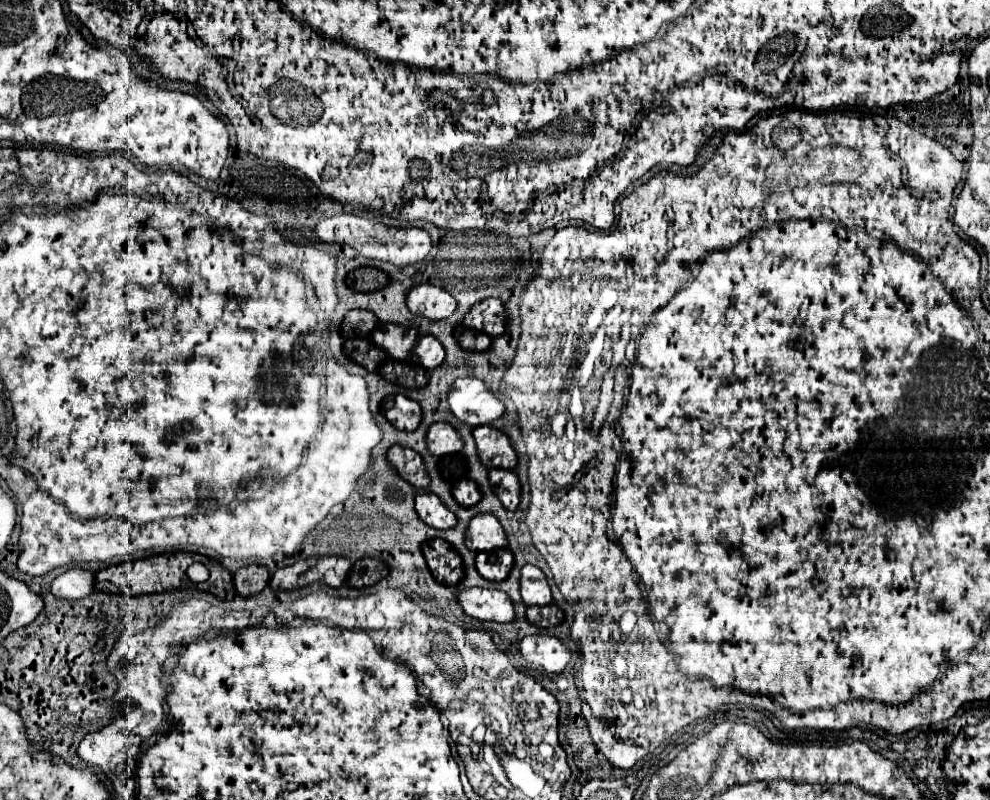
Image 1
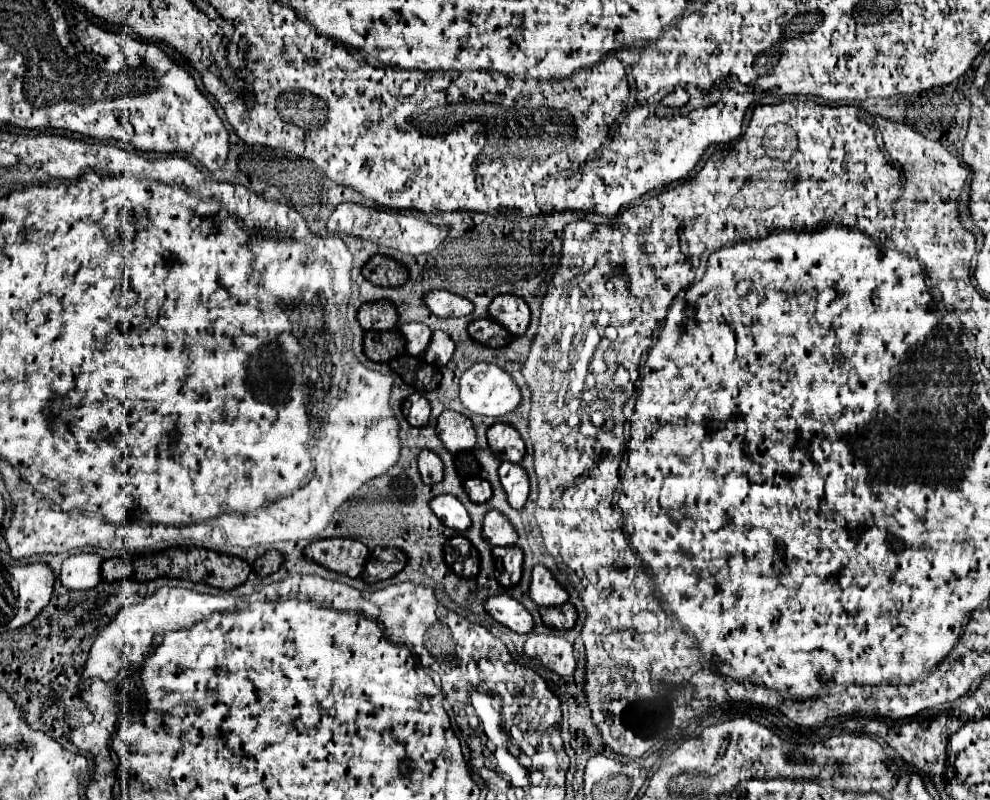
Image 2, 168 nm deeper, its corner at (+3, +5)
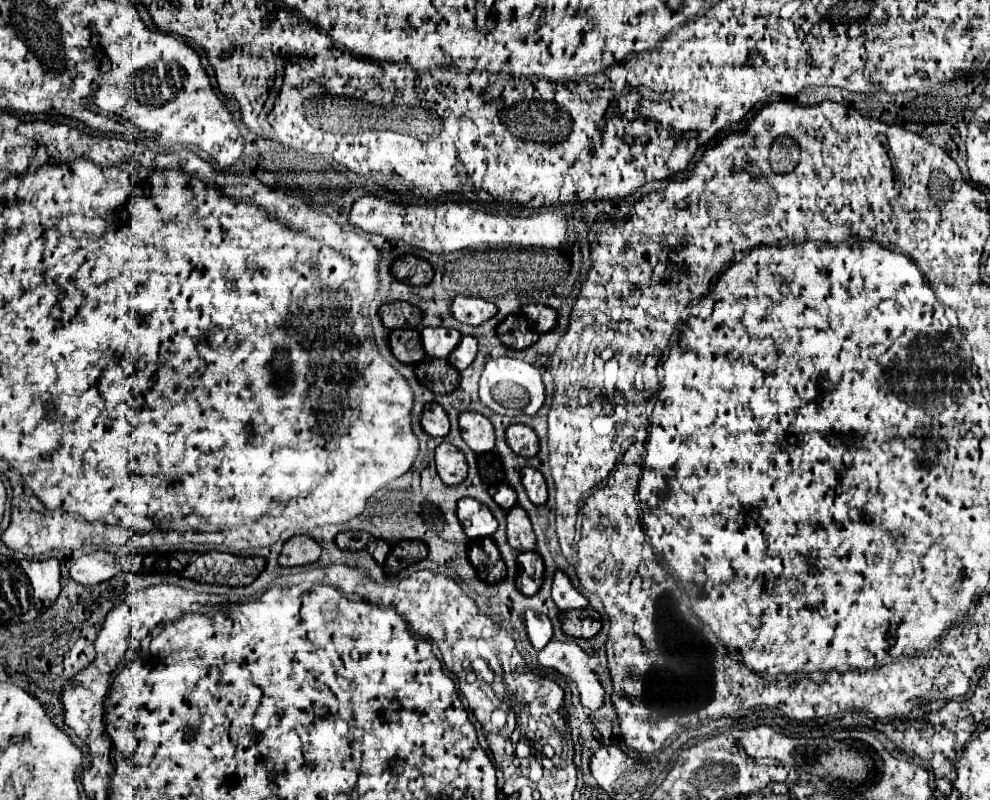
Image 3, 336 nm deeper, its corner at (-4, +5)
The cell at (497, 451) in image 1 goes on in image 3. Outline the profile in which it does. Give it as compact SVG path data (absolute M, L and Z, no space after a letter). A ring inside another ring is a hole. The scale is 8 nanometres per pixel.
M511 424L505 430L505 440L509 444L509 448L517 454L517 456L525 456L531 458L539 452L539 440L537 434L533 432L533 428L525 426L525 424Z

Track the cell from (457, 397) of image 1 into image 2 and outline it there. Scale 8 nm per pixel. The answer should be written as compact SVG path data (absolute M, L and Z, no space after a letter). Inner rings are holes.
M478 362L460 378L460 400L476 414L504 416L518 408L522 394L510 372L490 362Z

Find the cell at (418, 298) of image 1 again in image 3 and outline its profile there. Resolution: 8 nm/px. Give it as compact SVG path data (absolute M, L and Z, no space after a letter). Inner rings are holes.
M455 296L451 300L451 314L455 316L455 320L463 322L463 324L471 324L471 326L479 326L485 320L489 320L493 314L497 312L493 302L487 302L479 296Z

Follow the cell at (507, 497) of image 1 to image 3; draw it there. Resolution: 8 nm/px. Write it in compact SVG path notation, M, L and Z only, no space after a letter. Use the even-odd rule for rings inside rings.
M523 468L521 470L521 482L525 486L525 492L529 496L529 500L535 504L535 506L541 506L545 504L547 500L547 486L545 486L545 478L539 470L535 468Z

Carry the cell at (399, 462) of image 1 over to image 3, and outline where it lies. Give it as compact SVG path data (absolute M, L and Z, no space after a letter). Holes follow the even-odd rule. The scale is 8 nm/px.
M441 442L435 448L435 464L437 474L445 484L461 484L467 476L467 462L459 448L449 446L447 442Z

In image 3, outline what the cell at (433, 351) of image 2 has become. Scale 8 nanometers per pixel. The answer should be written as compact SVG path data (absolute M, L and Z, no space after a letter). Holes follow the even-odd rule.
M463 336L461 342L457 344L457 348L447 356L447 362L461 372L461 370L465 370L465 366L469 366L473 362L475 354L477 354L477 340L473 336Z

